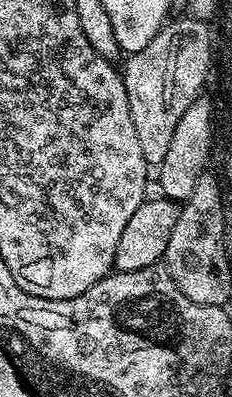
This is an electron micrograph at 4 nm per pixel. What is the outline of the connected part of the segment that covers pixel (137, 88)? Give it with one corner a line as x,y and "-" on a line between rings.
183,18
165,22
154,41
146,49
131,52
128,64
122,67
130,118
149,165
163,164
182,113
201,96
208,70
214,67
214,38
208,32
209,24
203,19

